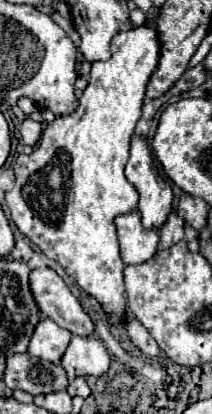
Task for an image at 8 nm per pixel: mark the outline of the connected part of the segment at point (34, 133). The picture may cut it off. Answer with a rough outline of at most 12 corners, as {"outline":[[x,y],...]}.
{"outline":[[24,119],[20,133],[24,145],[34,147],[40,139],[42,125]]}

